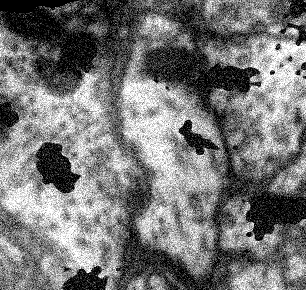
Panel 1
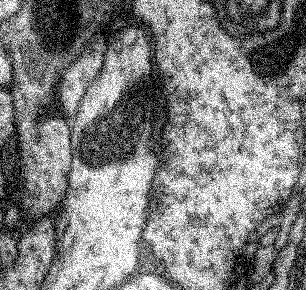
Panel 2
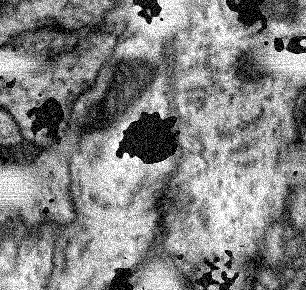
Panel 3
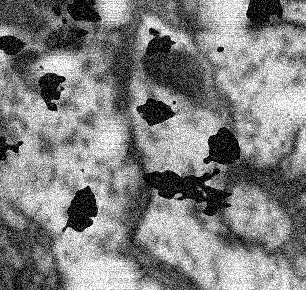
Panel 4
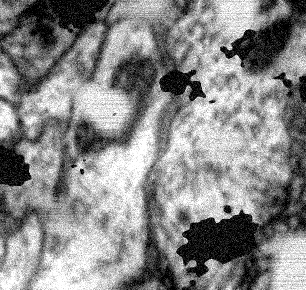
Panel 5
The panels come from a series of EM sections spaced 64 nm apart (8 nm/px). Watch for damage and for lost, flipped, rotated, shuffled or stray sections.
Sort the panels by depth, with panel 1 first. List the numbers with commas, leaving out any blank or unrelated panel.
1, 4, 3, 5, 2

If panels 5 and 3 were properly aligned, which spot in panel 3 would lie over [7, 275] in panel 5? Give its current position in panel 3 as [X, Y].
[18, 274]

